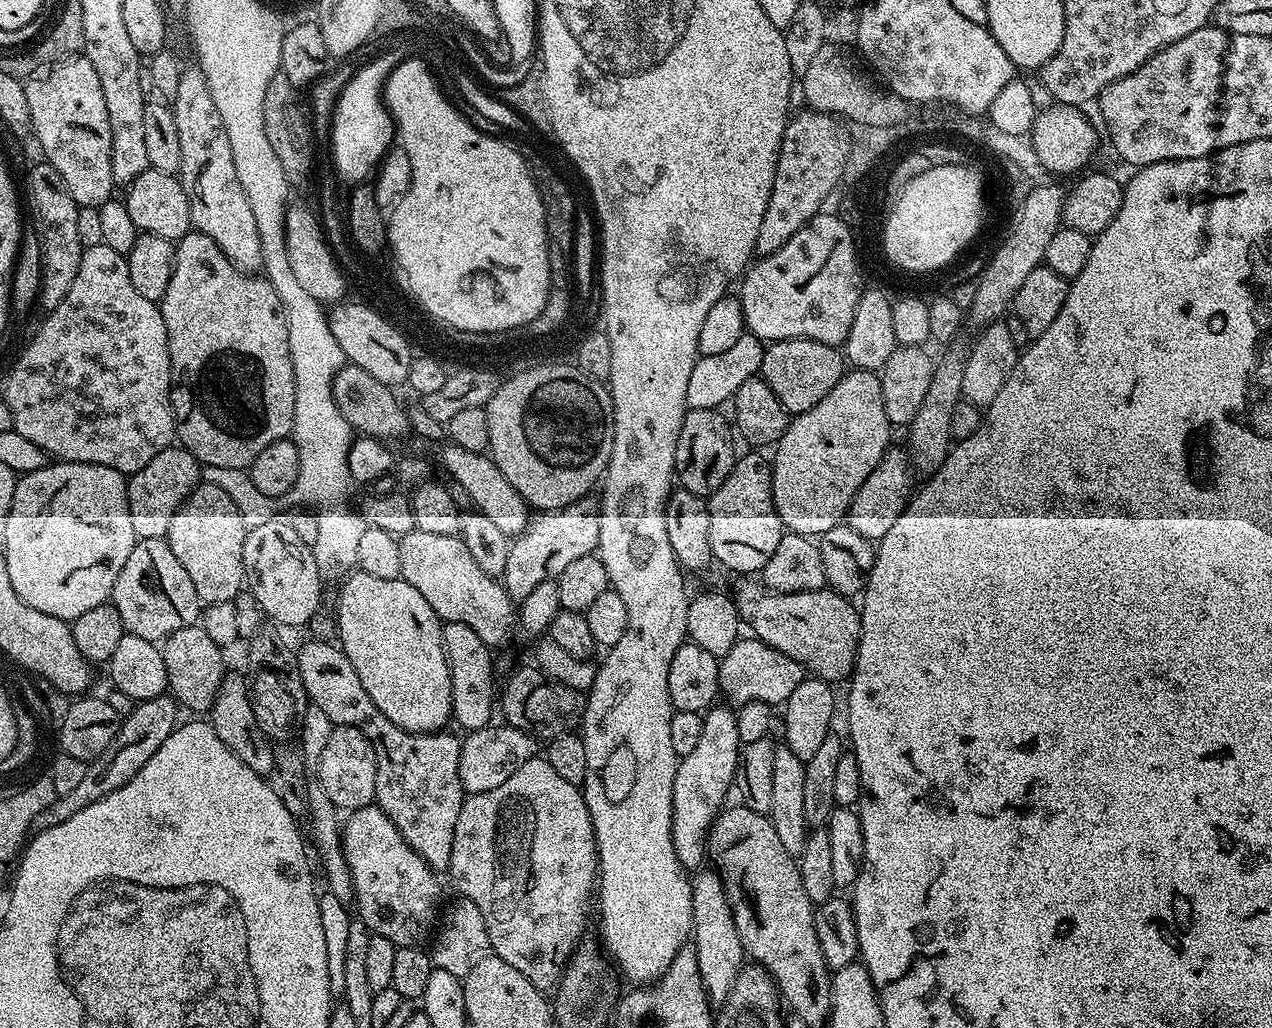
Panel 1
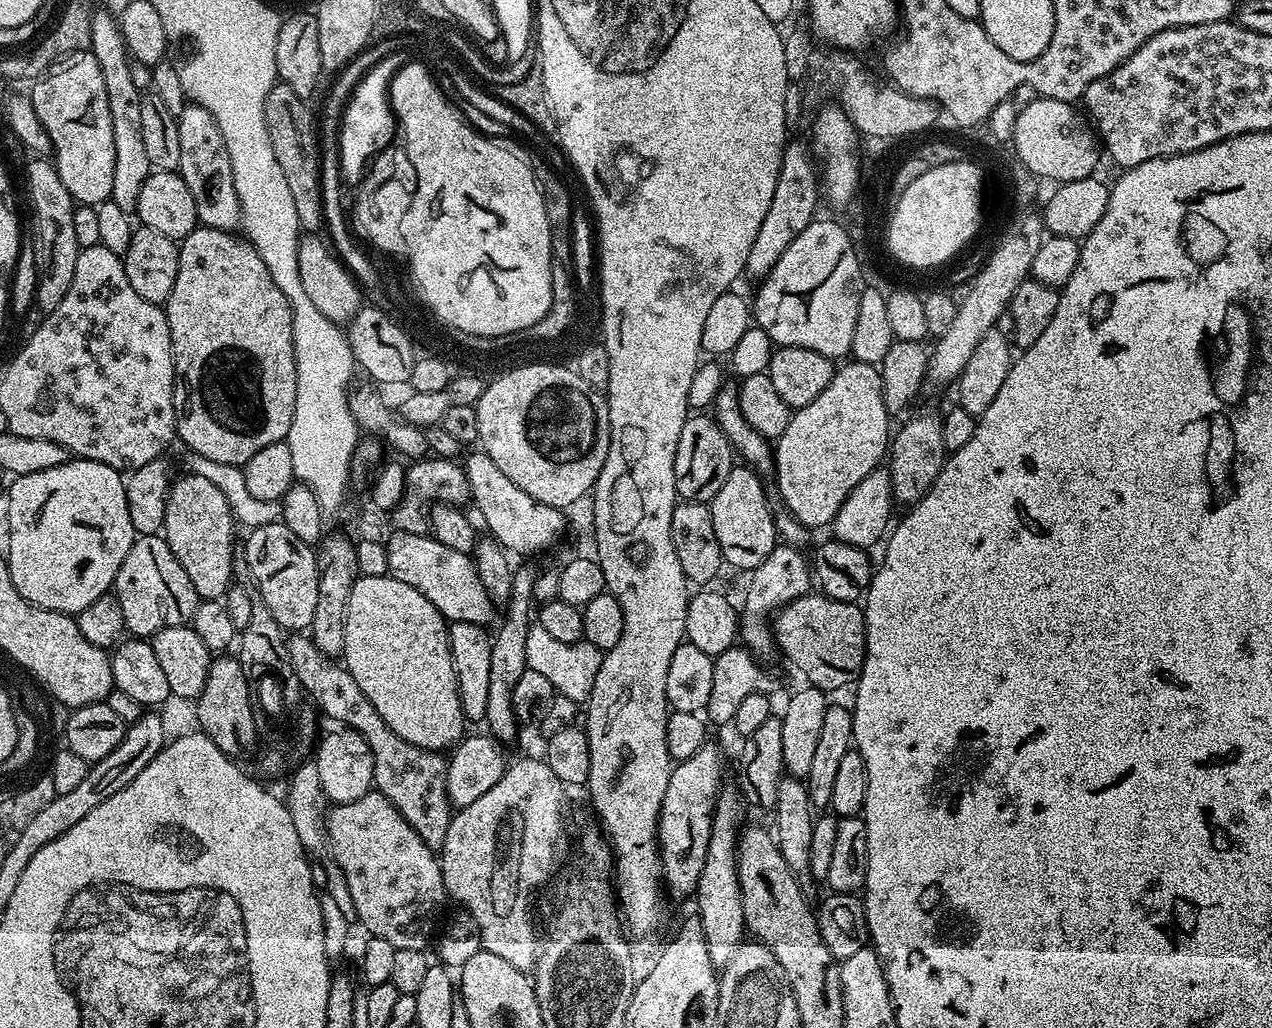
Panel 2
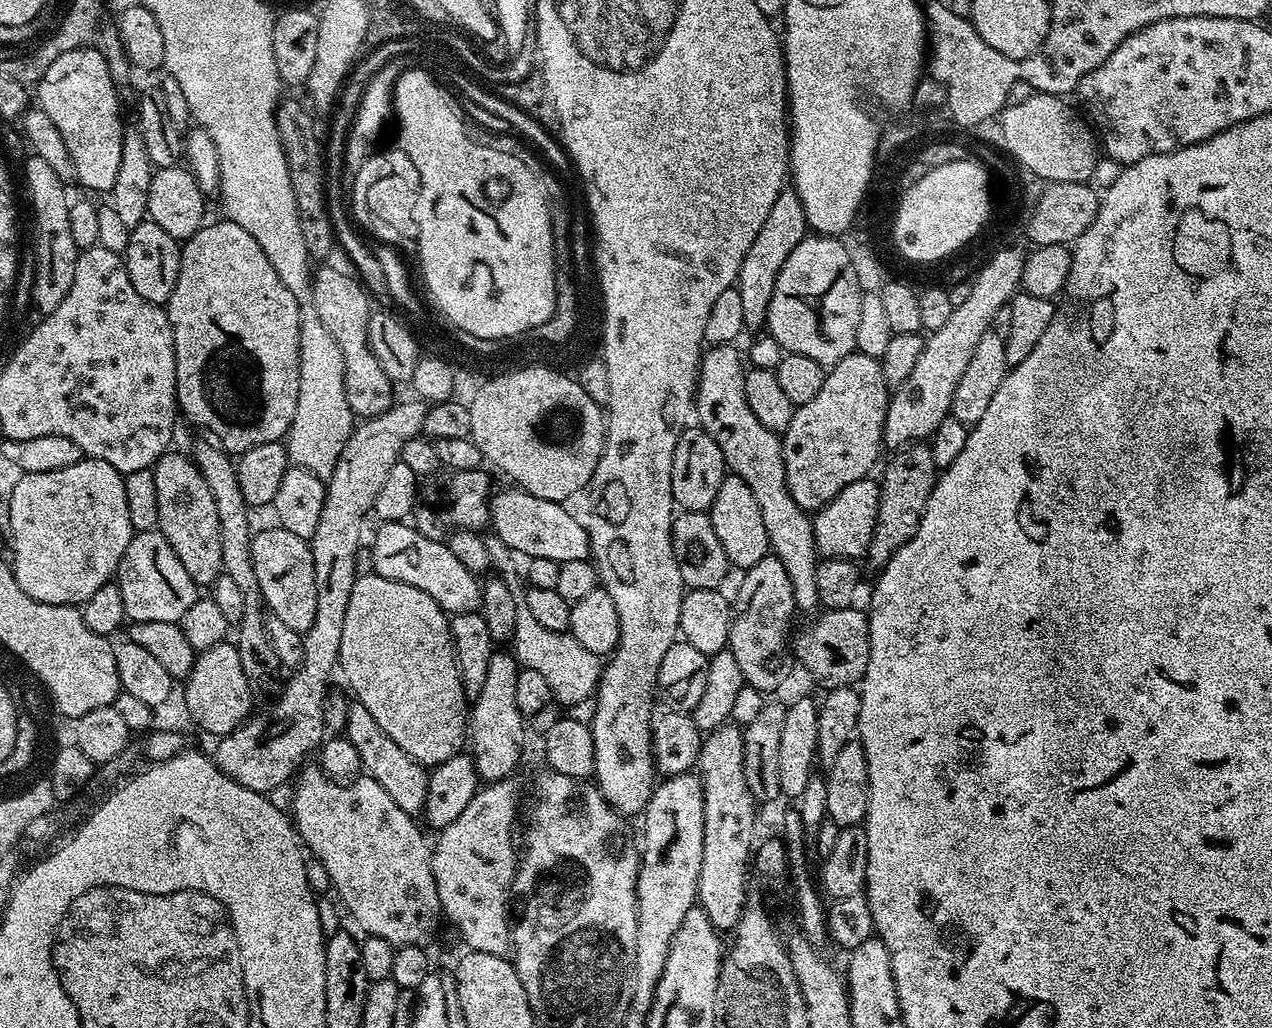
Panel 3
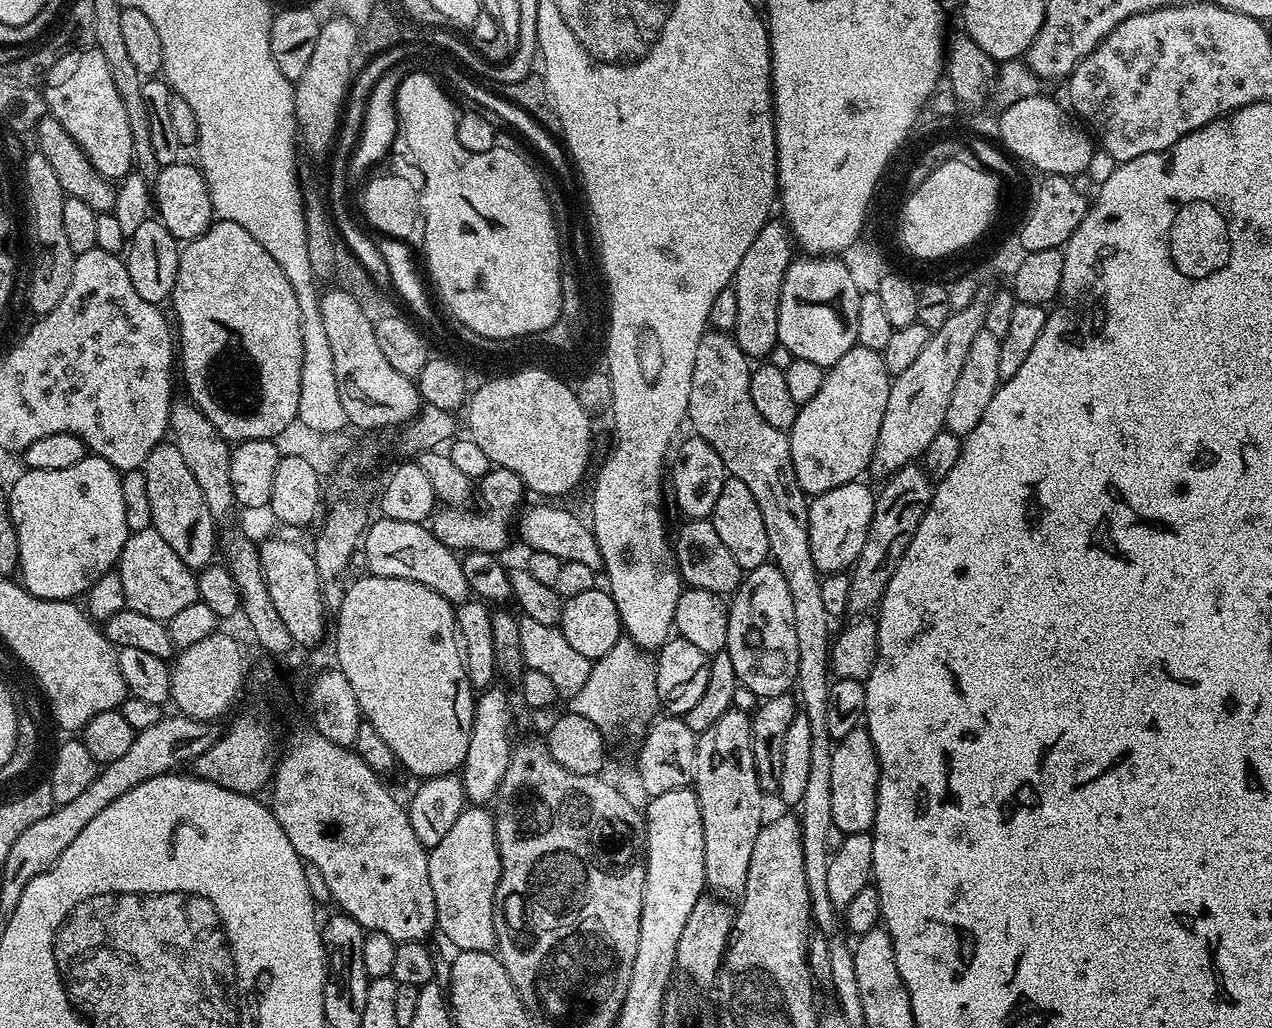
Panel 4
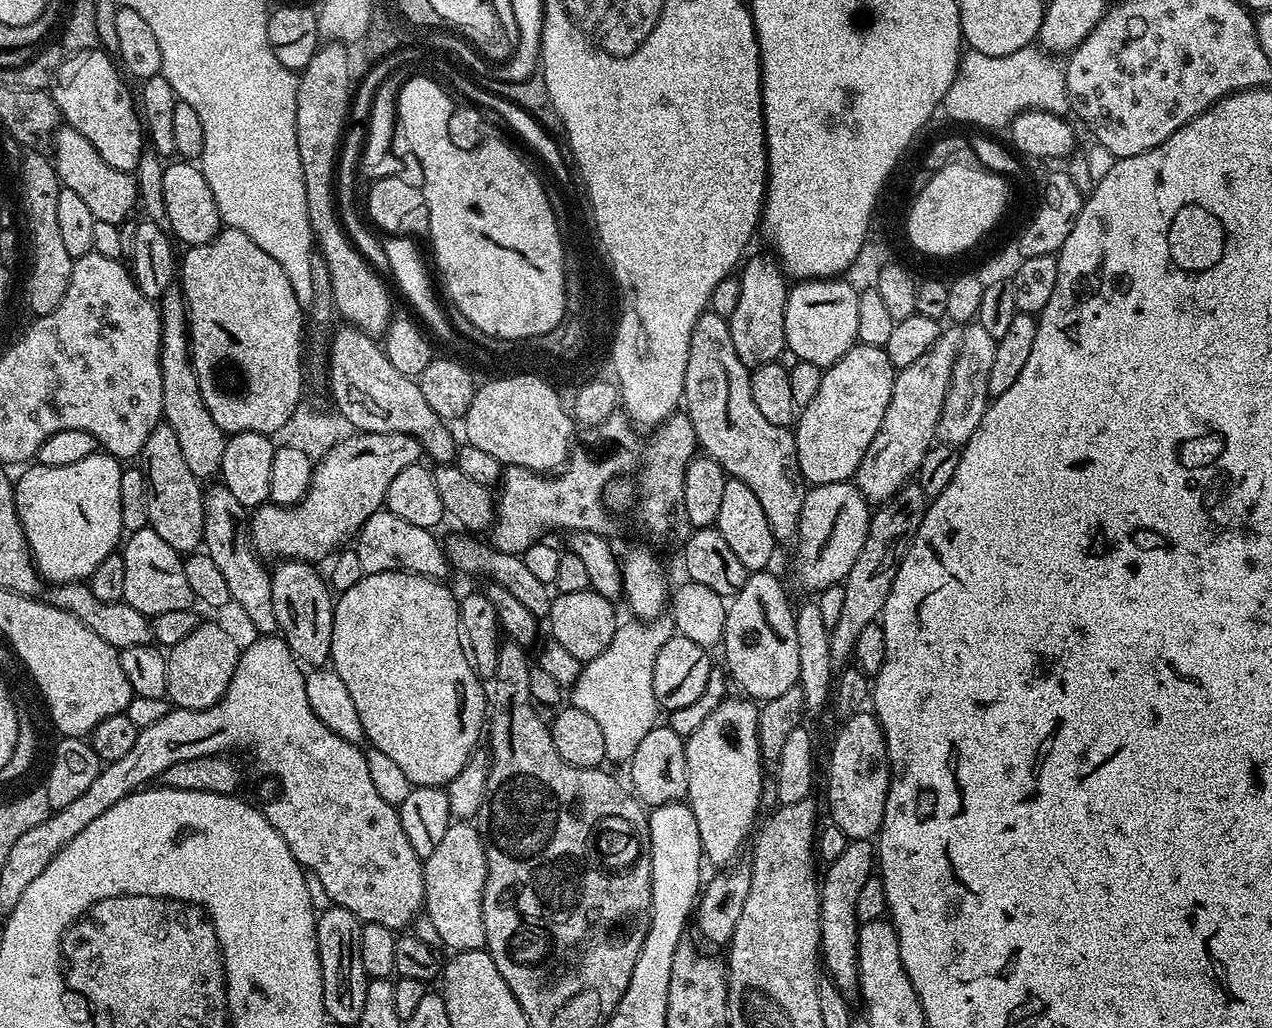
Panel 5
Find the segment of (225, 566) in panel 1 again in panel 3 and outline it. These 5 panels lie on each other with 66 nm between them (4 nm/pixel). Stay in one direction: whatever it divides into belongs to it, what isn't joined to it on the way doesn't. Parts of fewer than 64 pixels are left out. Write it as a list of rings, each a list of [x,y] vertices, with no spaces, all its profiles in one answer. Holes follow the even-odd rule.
[[[169,450],[151,467],[154,490],[158,494],[156,523],[166,542],[174,546],[174,554],[178,554],[182,566],[186,566],[186,574],[194,578],[197,586],[211,586],[224,570],[218,510],[214,507],[214,494],[210,494],[210,486],[206,486],[206,478],[202,478],[196,463],[184,456]]]

